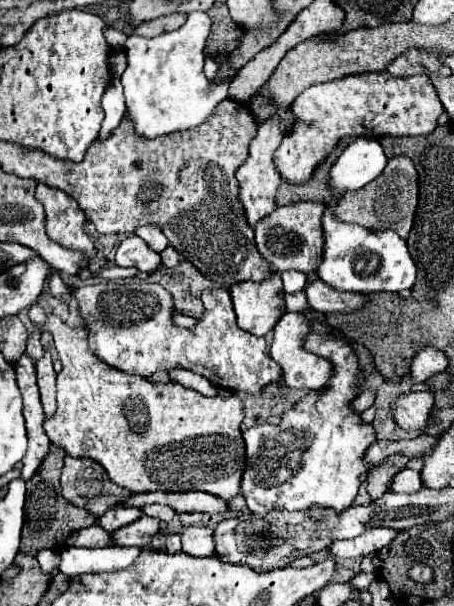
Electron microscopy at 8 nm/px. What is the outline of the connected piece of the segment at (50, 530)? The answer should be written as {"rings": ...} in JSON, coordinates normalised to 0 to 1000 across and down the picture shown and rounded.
{"rings":[[[112,743],[112,749],[95,759],[90,772],[81,782],[59,795],[59,828],[55,828],[55,865],[51,865],[51,881],[46,881],[46,911],[59,911],[68,917],[81,917],[86,908],[117,904],[117,908],[139,908],[143,891],[152,881],[209,865],[209,855],[192,842],[174,842],[170,835],[152,832],[134,818],[134,772],[139,772],[139,746],[134,743]]]}

